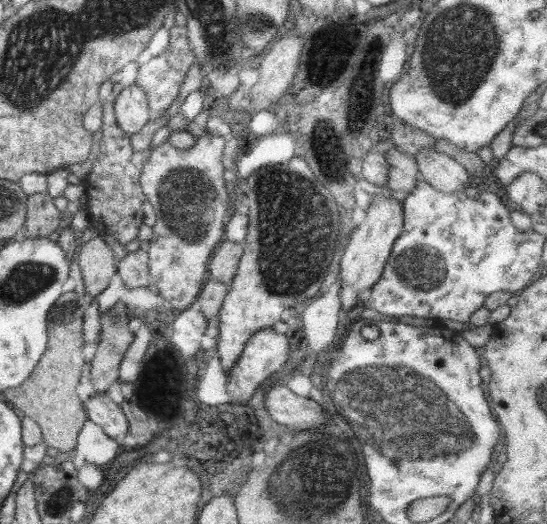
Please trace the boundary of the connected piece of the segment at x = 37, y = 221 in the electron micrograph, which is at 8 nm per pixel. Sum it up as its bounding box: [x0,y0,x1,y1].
[22,192,62,237]

